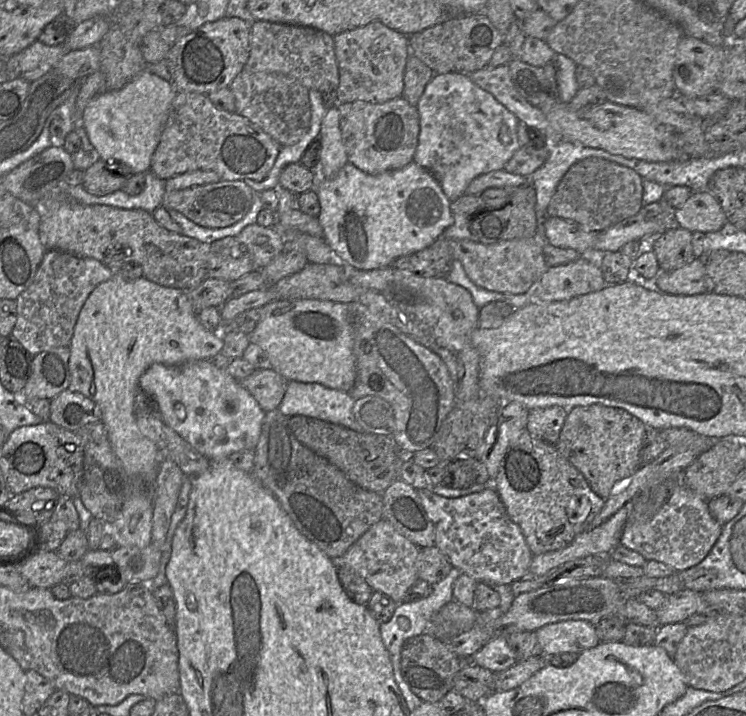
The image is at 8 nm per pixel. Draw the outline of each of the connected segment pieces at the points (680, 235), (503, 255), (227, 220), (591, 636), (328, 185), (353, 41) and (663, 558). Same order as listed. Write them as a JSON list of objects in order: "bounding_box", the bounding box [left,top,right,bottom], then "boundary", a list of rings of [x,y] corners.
[{"bounding_box":[651,227,694,271],"boundary":[[[675,227],[651,240],[661,271],[678,269],[689,263],[694,257],[692,232]]]},{"bounding_box":[448,237,549,294],"boundary":[[[535,237],[483,244],[471,240],[448,240],[454,257],[461,261],[473,283],[484,289],[511,294],[532,291],[532,287],[549,266],[543,253],[543,242]]]},{"bounding_box":[161,180,255,228],"boundary":[[[243,180],[220,181],[166,192],[161,206],[176,210],[194,223],[208,228],[228,227],[240,221],[250,210],[255,191]]]},{"bounding_box":[534,621,601,656],"boundary":[[[560,621],[547,624],[534,632],[542,647],[543,654],[546,656],[565,652],[581,654],[601,642],[597,636],[595,624],[589,621]]]},{"bounding_box":[314,161,454,270],"boundary":[[[412,161],[401,169],[391,170],[380,174],[369,174],[352,163],[348,162],[334,177],[325,178],[318,170],[314,170],[318,174],[318,185],[315,187],[315,192],[318,195],[320,202],[320,214],[317,216],[321,227],[323,229],[323,238],[331,247],[337,257],[341,258],[344,262],[350,264],[359,270],[372,270],[383,267],[390,267],[391,263],[398,257],[408,255],[419,250],[422,250],[438,238],[444,238],[443,232],[453,224],[454,218],[451,212],[452,201],[446,196],[438,181],[426,169]]]},{"bounding_box":[333,22,410,104],"boundary":[[[372,22],[333,37],[339,68],[336,90],[339,104],[355,101],[384,103],[402,96],[404,73],[410,56],[409,36],[380,22]]]},{"bounding_box":[619,474,723,572],"boundary":[[[674,474],[636,498],[619,544],[638,552],[647,561],[665,563],[676,572],[692,568],[708,555],[723,527],[710,514],[708,501],[684,483],[682,474]]]}]

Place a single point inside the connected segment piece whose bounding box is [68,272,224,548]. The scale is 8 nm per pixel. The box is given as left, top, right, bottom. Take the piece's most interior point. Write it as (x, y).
(125, 326)

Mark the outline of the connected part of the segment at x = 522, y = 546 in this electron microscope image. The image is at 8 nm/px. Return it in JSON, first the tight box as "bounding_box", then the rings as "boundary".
{"bounding_box":[417,488,534,586],"boundary":[[[494,488],[456,499],[444,498],[429,489],[418,489],[417,493],[435,526],[435,546],[453,567],[490,586],[510,585],[529,571],[534,555]]]}

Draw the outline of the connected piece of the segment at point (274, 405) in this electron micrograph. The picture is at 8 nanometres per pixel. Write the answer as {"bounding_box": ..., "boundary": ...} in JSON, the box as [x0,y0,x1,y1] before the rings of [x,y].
{"bounding_box":[240,368,289,411],"boundary":[[[272,368],[255,370],[240,380],[265,411],[279,409],[289,381]]]}

